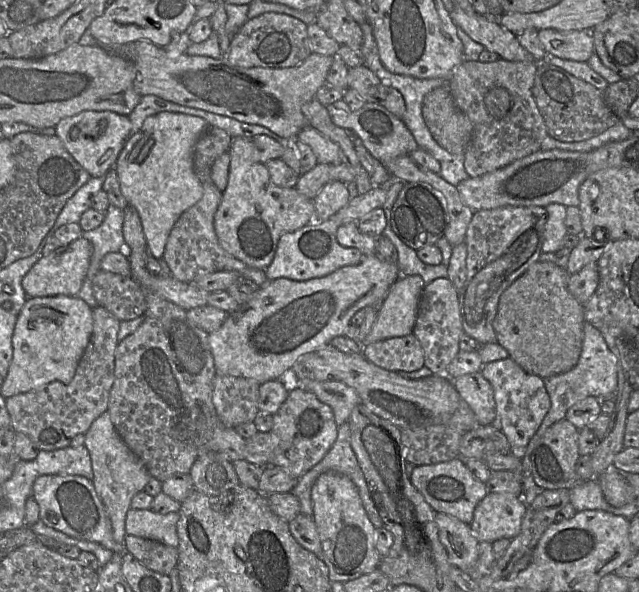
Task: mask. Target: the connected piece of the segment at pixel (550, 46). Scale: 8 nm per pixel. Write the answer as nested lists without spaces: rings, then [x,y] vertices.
[[[542,29],[538,31],[538,39],[546,54],[566,60],[587,62],[594,53],[594,38],[591,30]]]

